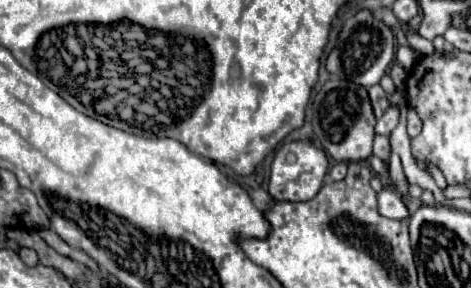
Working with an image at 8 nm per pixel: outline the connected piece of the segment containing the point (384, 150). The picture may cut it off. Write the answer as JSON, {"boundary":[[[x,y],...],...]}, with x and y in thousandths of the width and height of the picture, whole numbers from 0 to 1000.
{"boundary":[[[796,472],[796,493],[792,493],[792,535],[822,556],[826,535],[830,535],[830,507],[826,507],[826,479],[822,472]]]}

